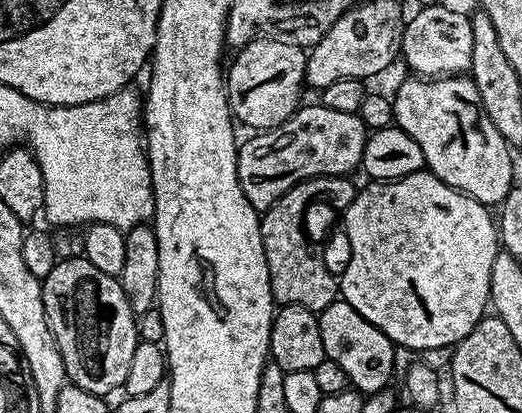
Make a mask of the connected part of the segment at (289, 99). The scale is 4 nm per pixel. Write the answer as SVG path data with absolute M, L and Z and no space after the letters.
M255 38L238 51L239 54L225 70L225 85L227 88L227 103L231 109L232 119L236 123L244 122L255 132L272 130L295 115L301 105L303 90L307 81L307 54L304 47L285 44L272 38Z

